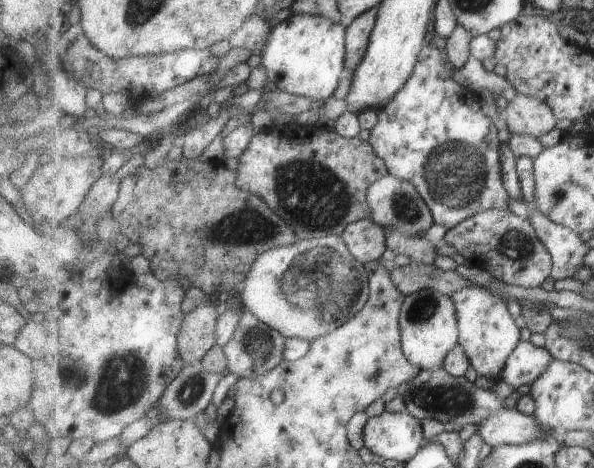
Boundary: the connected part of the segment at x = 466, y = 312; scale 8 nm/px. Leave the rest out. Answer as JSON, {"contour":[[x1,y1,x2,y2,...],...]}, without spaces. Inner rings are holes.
{"contour":[[476,285,457,288,452,298,455,300,459,320,459,344,465,349,471,366,478,375,490,377,495,383,503,381,505,363,521,342,520,327,516,325,516,319,510,315,507,301,504,297]]}

